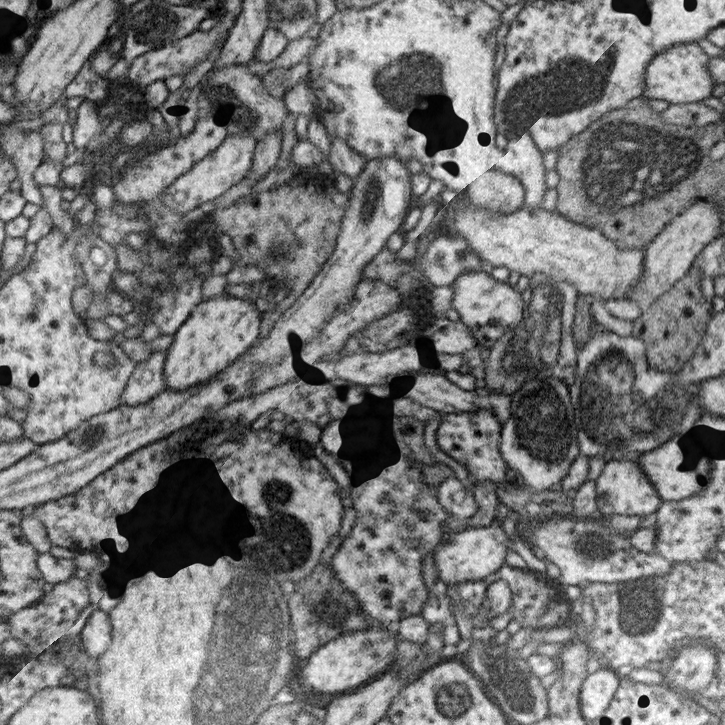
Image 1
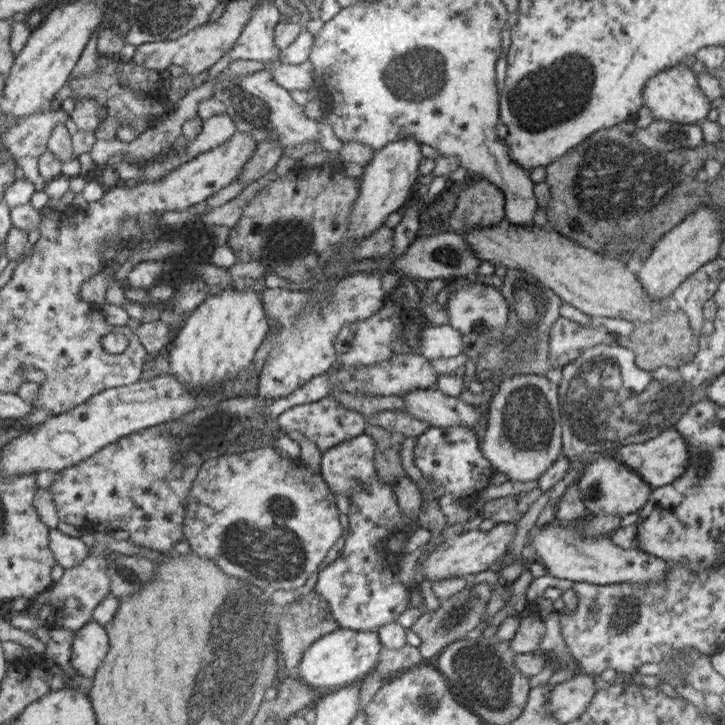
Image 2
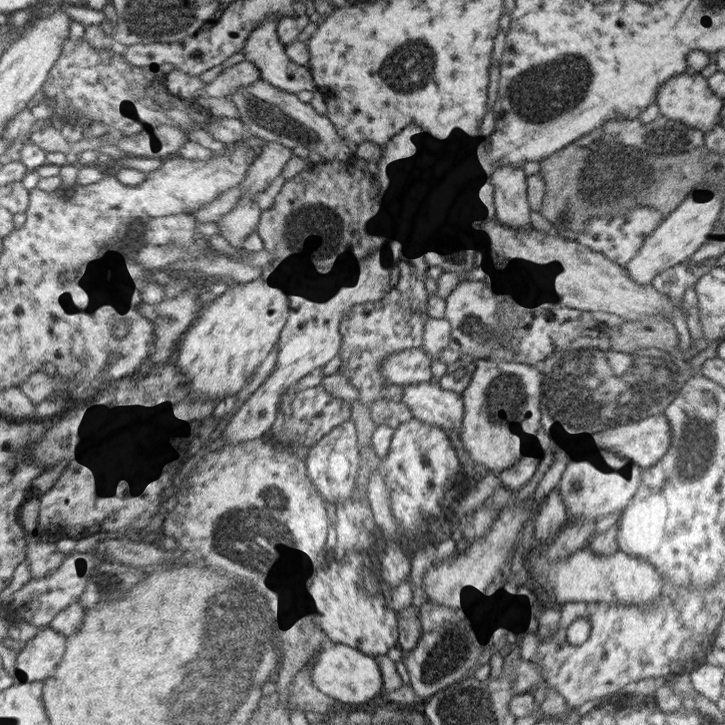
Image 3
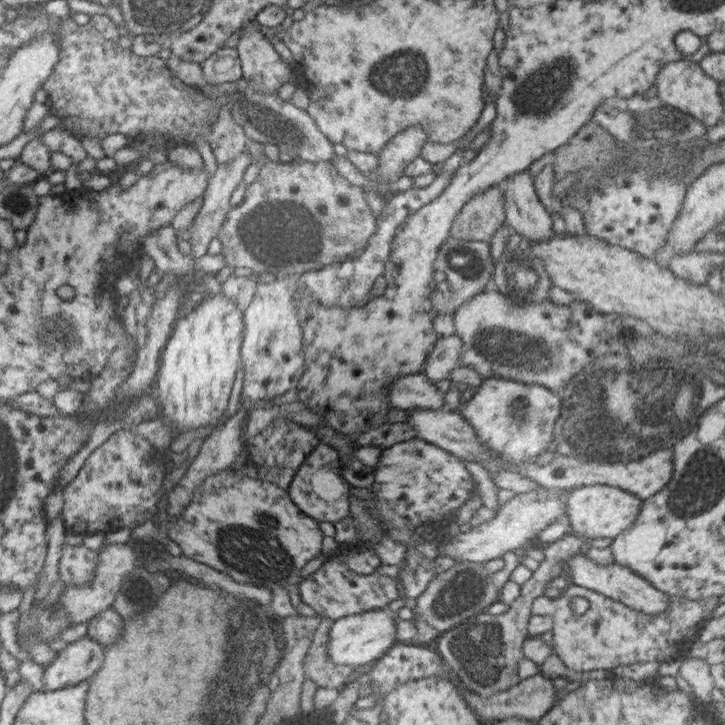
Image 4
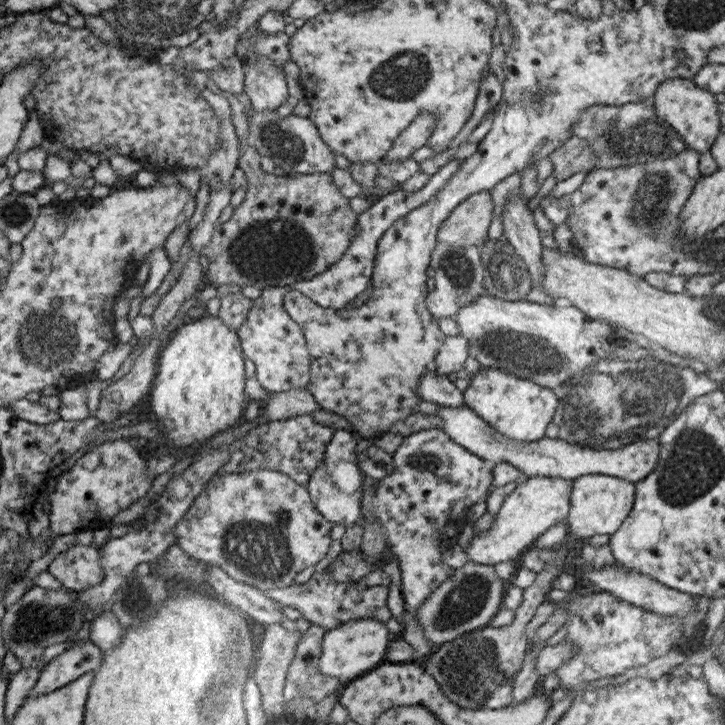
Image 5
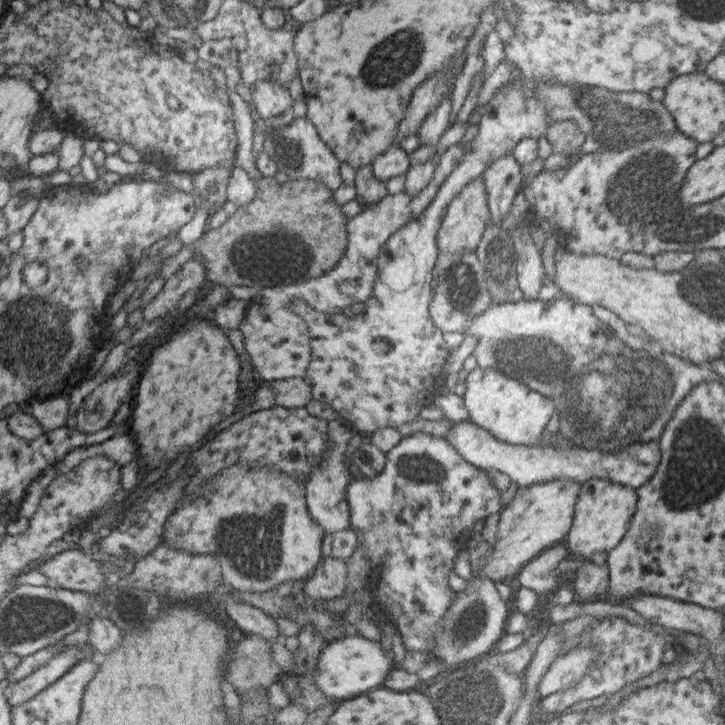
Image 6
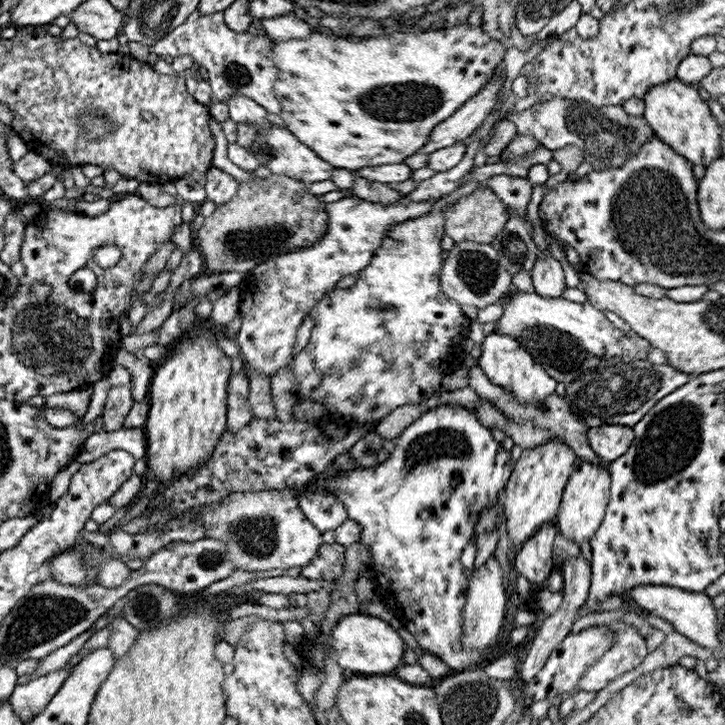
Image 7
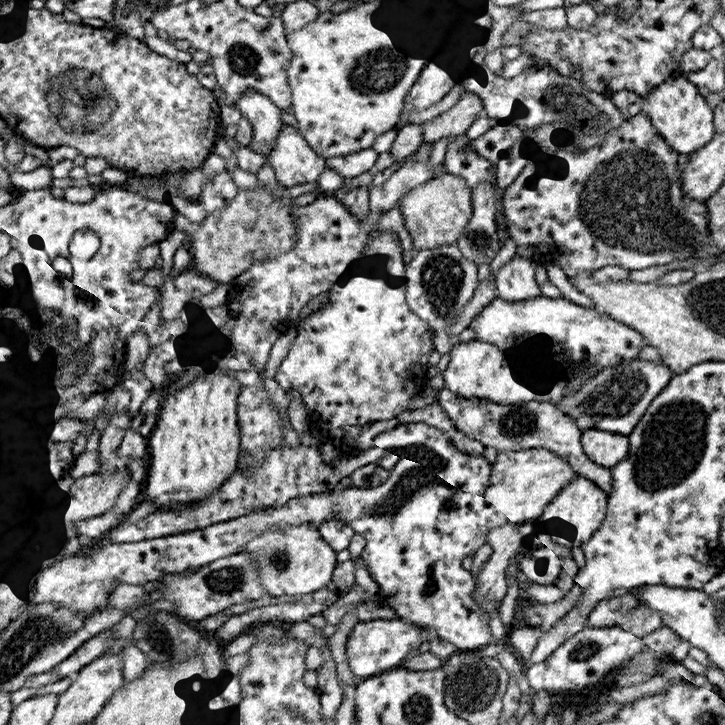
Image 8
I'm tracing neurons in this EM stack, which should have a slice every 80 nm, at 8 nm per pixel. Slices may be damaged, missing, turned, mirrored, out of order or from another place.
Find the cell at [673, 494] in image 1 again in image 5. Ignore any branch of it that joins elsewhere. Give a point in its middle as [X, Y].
[550, 457]

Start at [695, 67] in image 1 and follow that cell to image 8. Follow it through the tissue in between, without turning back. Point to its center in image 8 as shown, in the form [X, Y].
[679, 114]

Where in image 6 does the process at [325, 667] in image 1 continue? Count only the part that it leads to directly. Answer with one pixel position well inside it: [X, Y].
[358, 665]

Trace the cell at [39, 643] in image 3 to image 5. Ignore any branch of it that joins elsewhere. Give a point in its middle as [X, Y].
[85, 657]

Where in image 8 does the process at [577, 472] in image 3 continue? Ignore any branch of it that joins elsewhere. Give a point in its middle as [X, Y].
[577, 513]

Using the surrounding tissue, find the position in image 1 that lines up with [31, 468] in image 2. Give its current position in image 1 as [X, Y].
[24, 495]

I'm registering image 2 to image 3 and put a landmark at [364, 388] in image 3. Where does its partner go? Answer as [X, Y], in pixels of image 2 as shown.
[368, 402]

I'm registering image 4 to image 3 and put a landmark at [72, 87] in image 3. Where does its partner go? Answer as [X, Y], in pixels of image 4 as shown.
[83, 82]

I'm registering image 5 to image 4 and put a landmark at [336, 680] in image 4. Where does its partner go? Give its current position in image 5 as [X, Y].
[318, 696]

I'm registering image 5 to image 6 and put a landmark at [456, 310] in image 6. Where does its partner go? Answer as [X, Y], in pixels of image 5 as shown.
[452, 302]

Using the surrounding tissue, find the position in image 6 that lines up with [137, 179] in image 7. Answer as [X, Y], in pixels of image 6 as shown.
[150, 166]

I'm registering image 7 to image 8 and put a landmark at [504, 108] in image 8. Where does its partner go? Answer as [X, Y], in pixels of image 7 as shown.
[530, 131]

